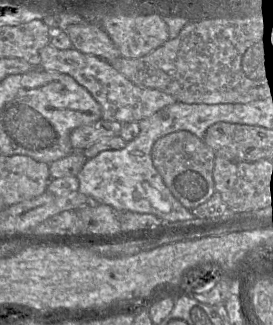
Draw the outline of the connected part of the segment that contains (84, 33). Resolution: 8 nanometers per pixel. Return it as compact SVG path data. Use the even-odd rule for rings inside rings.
M73 24L64 30L69 36L73 48L89 55L94 55L106 61L112 61L120 56L107 32L94 24Z

